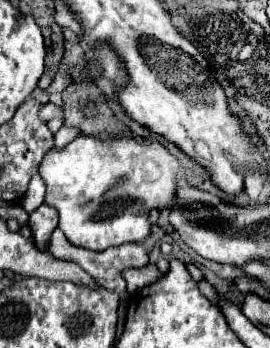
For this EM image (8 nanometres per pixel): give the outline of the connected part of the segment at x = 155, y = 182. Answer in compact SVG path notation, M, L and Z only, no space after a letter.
M79 135L65 149L51 149L39 165L41 177L47 183L45 205L59 213L59 229L65 233L67 241L91 251L105 251L121 243L141 243L151 233L149 211L159 207L173 207L175 191L179 181L195 177L193 169L183 167L167 147L153 139L137 141L133 137L103 139L101 135Z

